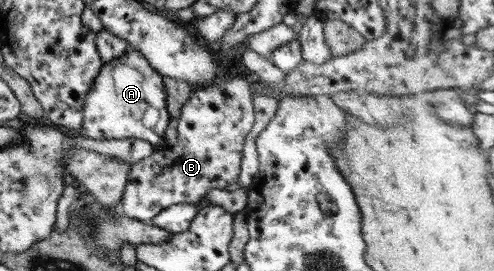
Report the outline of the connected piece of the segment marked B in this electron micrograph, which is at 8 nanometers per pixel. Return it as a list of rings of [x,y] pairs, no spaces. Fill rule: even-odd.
[[[226,76],[221,83],[211,86],[195,86],[189,100],[183,104],[177,117],[177,143],[165,145],[151,153],[146,159],[129,168],[127,183],[119,201],[119,211],[125,217],[145,223],[165,209],[175,204],[202,204],[206,191],[222,189],[238,181],[240,158],[245,135],[251,130],[254,121],[252,93],[254,80],[251,77]]]

